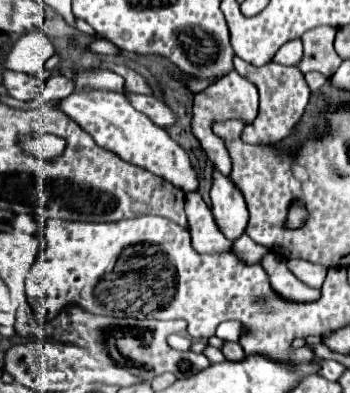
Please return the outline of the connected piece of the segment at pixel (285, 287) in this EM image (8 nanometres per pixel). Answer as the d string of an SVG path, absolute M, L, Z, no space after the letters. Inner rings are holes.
M268 251L260 265L266 267L266 273L270 277L270 287L274 293L278 293L284 301L298 301L298 303L310 303L320 297L320 289L308 287L302 281L298 281L290 269L286 267L286 259L274 251Z

